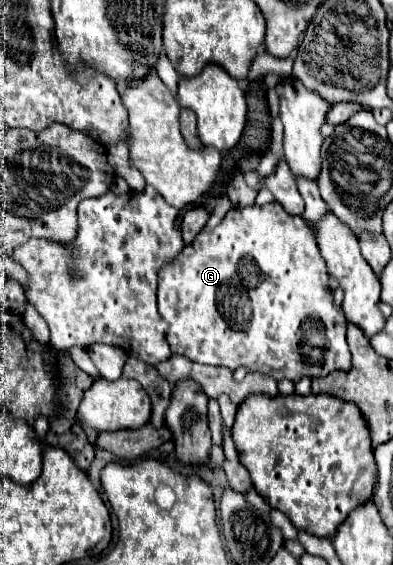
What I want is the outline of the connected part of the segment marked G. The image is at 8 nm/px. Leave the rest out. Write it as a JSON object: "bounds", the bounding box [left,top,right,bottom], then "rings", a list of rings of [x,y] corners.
{"bounds":[157,202,351,382],"rings":[[[271,202],[265,206],[253,204],[247,208],[231,208],[217,228],[213,228],[213,230],[203,228],[189,246],[185,246],[173,260],[169,260],[159,270],[159,292],[157,292],[157,296],[159,296],[159,314],[161,314],[161,320],[165,324],[165,336],[167,336],[167,342],[171,346],[171,352],[185,356],[193,362],[209,364],[209,366],[225,366],[231,370],[243,366],[243,368],[247,368],[247,372],[261,372],[261,374],[275,378],[277,382],[283,378],[299,382],[305,376],[309,376],[309,378],[327,376],[335,370],[347,372],[351,368],[351,352],[349,352],[349,346],[345,340],[347,318],[345,318],[341,306],[335,306],[335,302],[333,302],[327,266],[325,266],[325,260],[317,248],[315,232],[301,216],[287,214],[279,202]]]}

